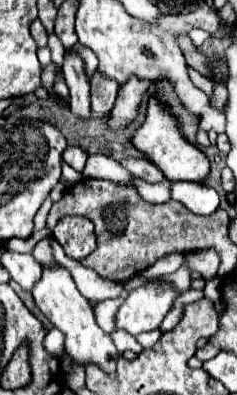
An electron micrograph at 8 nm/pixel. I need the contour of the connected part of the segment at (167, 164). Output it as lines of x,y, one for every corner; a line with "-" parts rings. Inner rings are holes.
157,98
149,100
147,118
145,124
135,132
133,146
143,152
161,172
165,172
167,180
189,180
189,182
201,182
209,174
209,160
207,156
193,144
189,144
183,134
177,128
177,120
171,112
163,108
163,104

